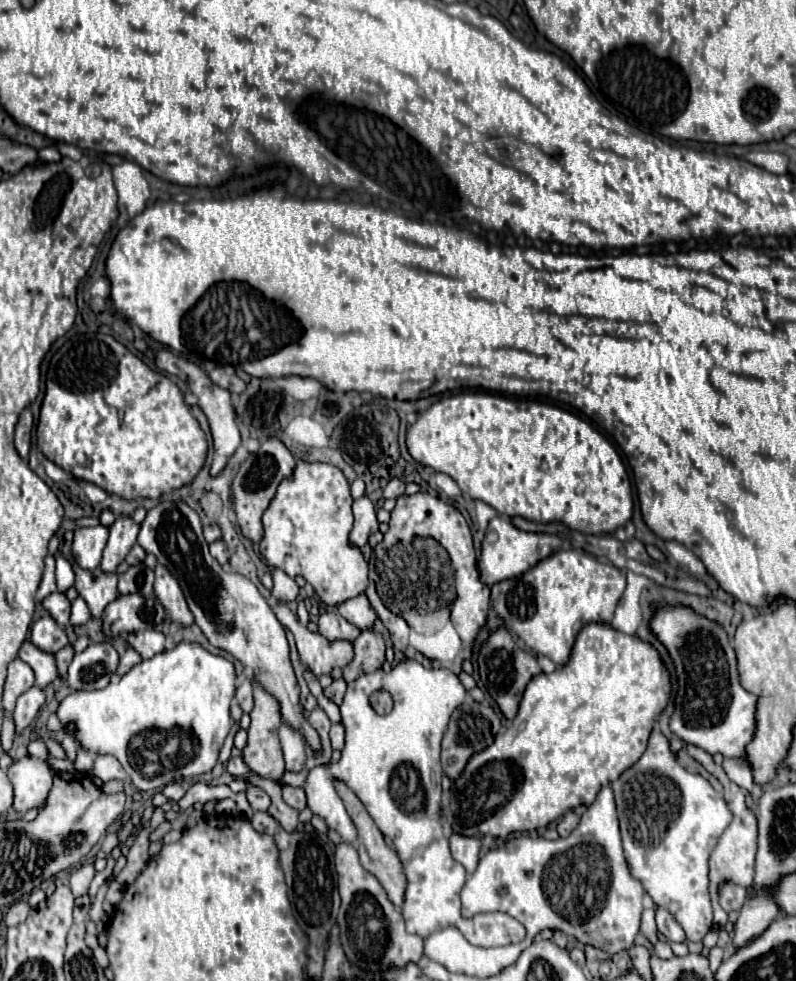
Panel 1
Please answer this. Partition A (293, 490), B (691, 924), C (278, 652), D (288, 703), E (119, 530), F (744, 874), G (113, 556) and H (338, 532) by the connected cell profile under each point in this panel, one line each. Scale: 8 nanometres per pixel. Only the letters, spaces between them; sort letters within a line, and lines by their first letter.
A H
B
C D
E G
F

